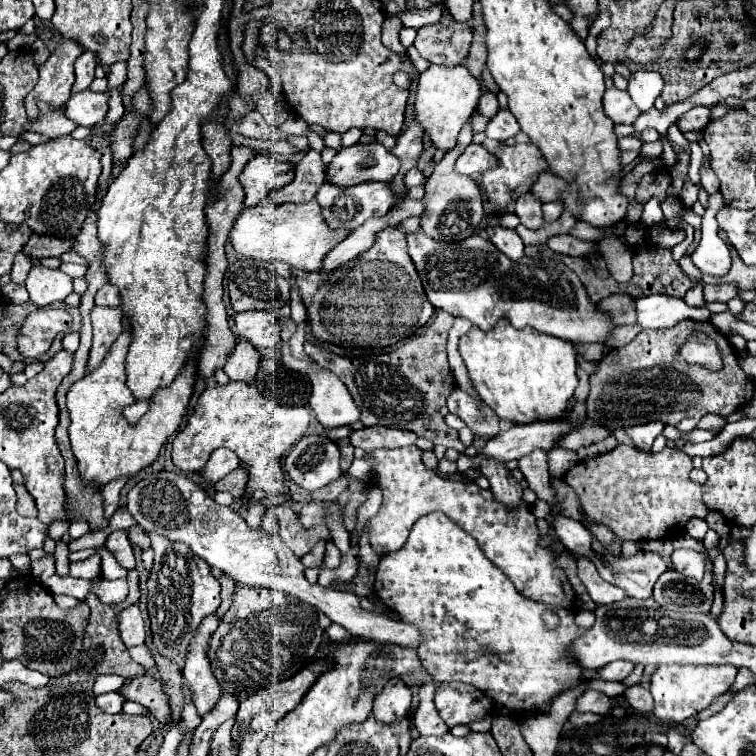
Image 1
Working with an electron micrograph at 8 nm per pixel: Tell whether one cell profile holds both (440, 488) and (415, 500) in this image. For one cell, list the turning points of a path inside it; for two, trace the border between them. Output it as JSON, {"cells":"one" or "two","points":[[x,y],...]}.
{"cells":"one","points":[[426,489]]}

